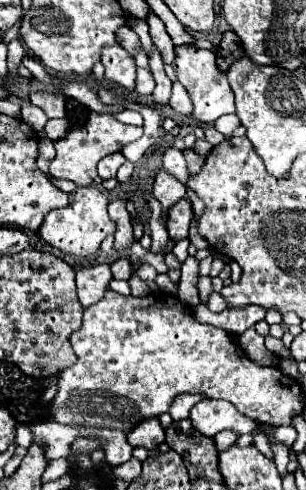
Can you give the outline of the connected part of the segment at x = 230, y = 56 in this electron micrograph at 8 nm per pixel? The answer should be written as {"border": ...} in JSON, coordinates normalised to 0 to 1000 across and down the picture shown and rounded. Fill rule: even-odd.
{"border":[[[739,63],[719,92],[712,92],[712,104],[706,104],[706,129],[712,129],[712,141],[719,145],[745,145],[745,137],[778,124],[784,116],[797,116],[797,100],[791,100],[791,88],[784,80],[771,76],[771,67],[758,63]]]}

